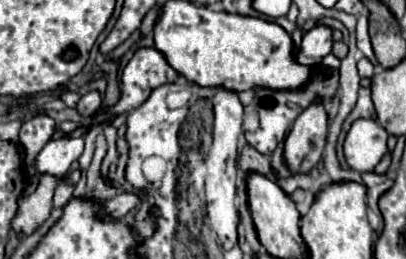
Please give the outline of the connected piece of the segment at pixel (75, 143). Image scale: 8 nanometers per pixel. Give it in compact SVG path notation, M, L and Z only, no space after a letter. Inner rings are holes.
M62 136L58 140L50 140L38 154L36 166L28 168L30 176L36 174L52 174L52 176L64 176L70 170L70 164L80 158L84 150L84 138L74 136Z

